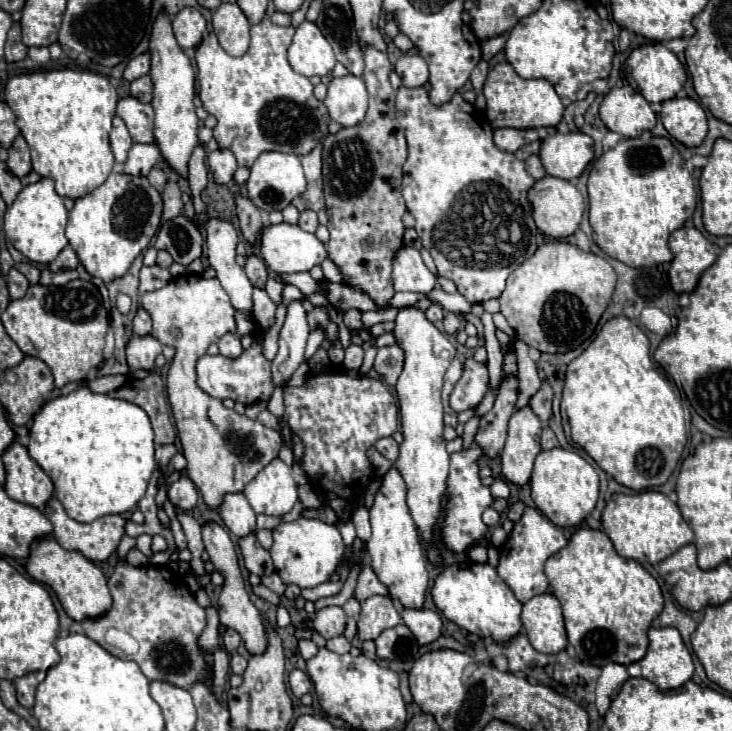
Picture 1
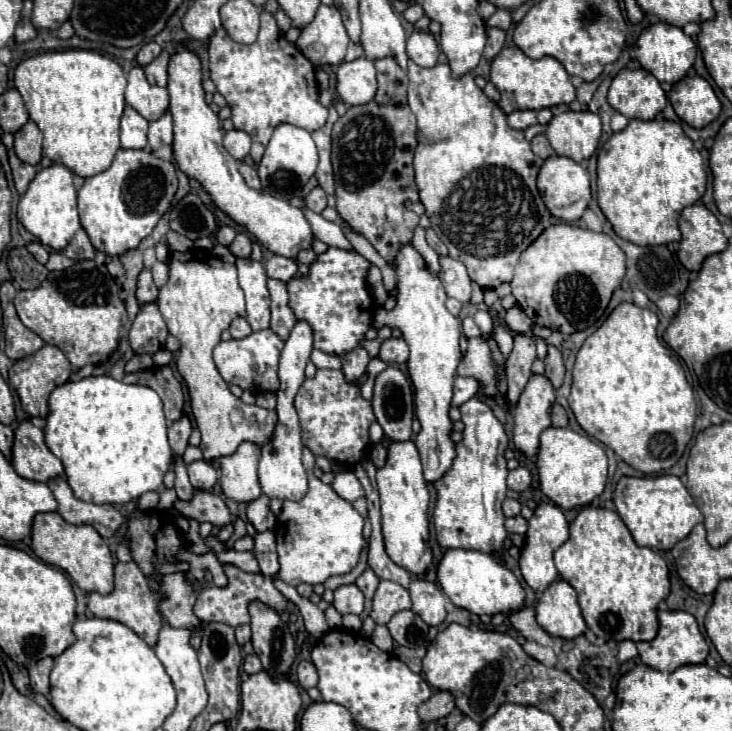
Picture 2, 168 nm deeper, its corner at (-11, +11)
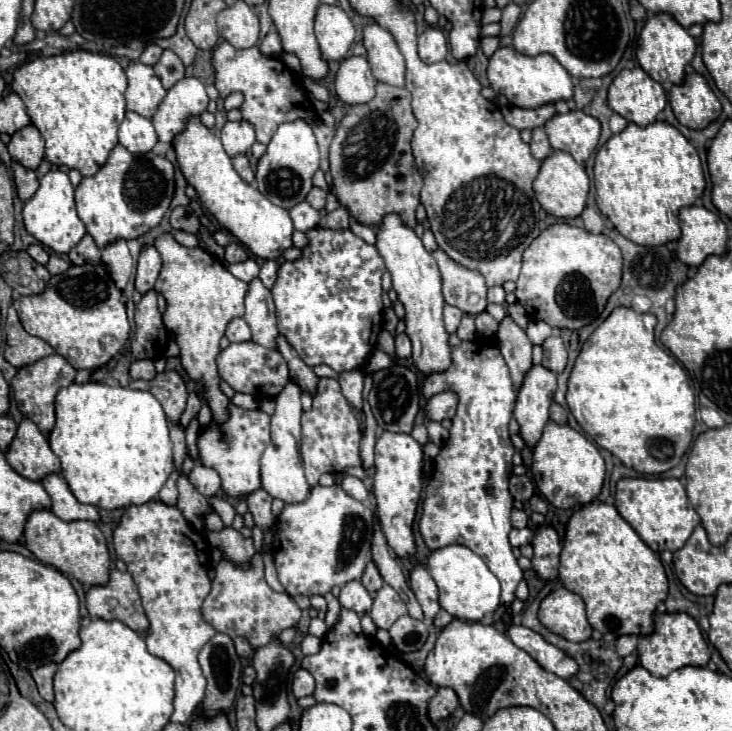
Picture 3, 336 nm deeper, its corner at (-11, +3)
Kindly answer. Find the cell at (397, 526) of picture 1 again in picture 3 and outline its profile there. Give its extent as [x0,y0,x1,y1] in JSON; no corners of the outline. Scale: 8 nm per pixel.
[373,431,423,557]

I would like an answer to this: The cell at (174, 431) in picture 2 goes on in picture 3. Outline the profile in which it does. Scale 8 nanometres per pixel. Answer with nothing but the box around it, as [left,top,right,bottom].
[181,393,203,427]

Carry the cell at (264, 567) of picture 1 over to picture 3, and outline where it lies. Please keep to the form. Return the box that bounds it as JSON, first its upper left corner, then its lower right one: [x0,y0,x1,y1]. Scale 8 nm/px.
[247,489,275,529]

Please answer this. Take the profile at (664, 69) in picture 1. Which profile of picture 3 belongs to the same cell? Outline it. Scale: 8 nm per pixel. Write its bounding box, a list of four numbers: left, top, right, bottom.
[637,13,695,83]

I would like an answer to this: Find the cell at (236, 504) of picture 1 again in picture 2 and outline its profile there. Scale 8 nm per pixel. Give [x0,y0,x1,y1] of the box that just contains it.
[215,443,261,503]

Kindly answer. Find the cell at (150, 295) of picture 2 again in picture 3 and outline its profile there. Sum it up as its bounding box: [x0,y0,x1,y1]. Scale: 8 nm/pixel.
[135,245,161,295]

